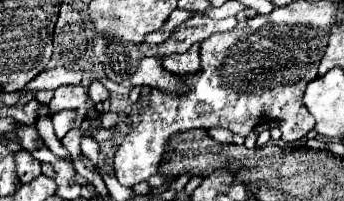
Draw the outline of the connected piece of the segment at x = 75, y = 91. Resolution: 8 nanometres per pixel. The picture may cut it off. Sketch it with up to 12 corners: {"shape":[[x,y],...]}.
{"shape":[[61,85],[49,103],[49,117],[77,109],[73,128],[82,123],[85,91],[81,85]]}

